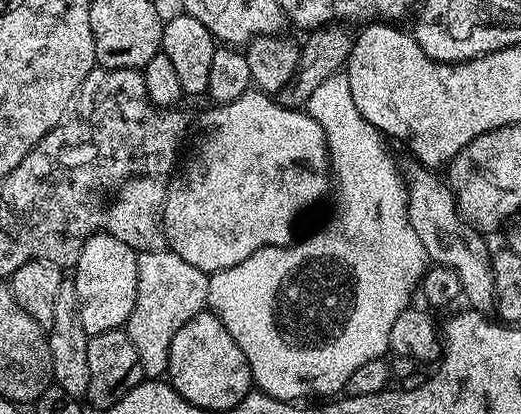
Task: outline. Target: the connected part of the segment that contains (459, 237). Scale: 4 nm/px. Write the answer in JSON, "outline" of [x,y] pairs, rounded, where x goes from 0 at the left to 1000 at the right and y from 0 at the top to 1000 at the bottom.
{"outline":[[[787,386],[775,411],[779,442],[779,500],[787,524],[787,546],[806,570],[806,589],[814,589],[818,621],[827,635],[858,643],[883,667],[887,720],[908,746],[919,754],[940,754],[948,734],[948,638],[944,604],[933,597],[935,580],[908,548],[896,543],[881,517],[879,490],[864,449],[846,430],[833,430],[808,391]]]}

